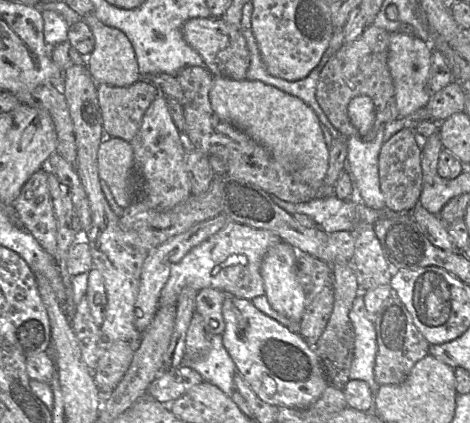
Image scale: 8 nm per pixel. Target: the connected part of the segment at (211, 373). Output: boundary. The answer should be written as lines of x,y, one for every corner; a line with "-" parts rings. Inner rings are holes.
210,335
210,348
200,359
189,360
186,351
186,358
181,367
183,366
199,373
204,382
216,386
228,396
236,390
234,376
238,372
224,347
222,335

